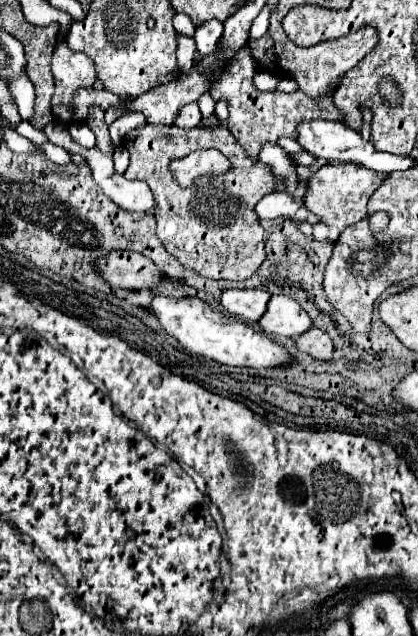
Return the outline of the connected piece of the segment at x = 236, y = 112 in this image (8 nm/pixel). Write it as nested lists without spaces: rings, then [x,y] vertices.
[[[249,44],[237,50],[237,54],[219,70],[209,74],[209,94],[215,100],[227,100],[229,104],[229,124],[233,126],[233,136],[239,146],[247,152],[253,162],[259,162],[259,152],[265,144],[277,144],[279,138],[297,138],[299,124],[307,120],[341,120],[339,110],[333,104],[333,98],[309,98],[299,92],[261,92],[253,84],[253,76],[257,74],[255,60]]]

